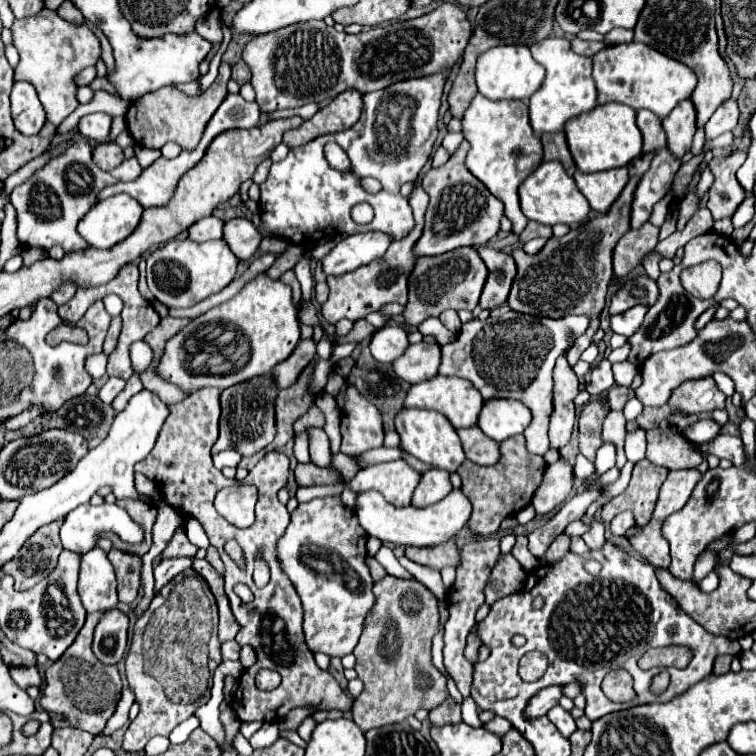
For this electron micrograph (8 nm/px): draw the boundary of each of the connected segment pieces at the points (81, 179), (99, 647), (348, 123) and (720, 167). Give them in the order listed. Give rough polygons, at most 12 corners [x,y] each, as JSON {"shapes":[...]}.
{"shapes":[[[75,143],[11,191],[23,247],[67,253],[89,243],[77,223],[101,189],[133,181],[135,157],[113,171]],[[119,609],[95,627],[93,653],[117,665],[127,651],[129,621]],[[337,95],[311,119],[283,135],[293,149],[357,123],[363,95]],[[743,151],[713,159],[715,183],[707,207],[715,221],[731,217],[745,191],[735,171],[745,161]]]}

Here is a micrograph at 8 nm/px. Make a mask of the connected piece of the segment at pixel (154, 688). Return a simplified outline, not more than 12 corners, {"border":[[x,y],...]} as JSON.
{"border":[[141,651],[125,659],[141,711],[123,749],[141,753],[151,737],[167,737],[197,703],[169,703],[145,671]]}

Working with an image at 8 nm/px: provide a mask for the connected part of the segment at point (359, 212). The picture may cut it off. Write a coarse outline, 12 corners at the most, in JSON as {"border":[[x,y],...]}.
{"border":[[368,203],[353,207],[351,216],[359,224],[370,223],[372,209]]}

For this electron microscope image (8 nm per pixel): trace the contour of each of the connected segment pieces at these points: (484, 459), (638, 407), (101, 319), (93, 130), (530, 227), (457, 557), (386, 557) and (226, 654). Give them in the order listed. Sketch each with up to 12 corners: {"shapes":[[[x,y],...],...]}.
{"shapes":[[[479,427],[457,431],[463,451],[477,465],[499,463],[499,443]],[[631,398],[623,413],[627,422],[635,422],[643,411],[643,404]],[[95,301],[77,325],[89,333],[85,357],[103,349],[111,315]],[[105,113],[81,117],[79,133],[107,141],[111,117]],[[529,221],[519,235],[521,243],[551,237],[551,227]],[[455,541],[425,549],[407,547],[405,557],[441,571],[459,567]],[[381,545],[375,559],[395,577],[411,579],[399,565],[393,549]],[[237,641],[221,645],[223,659],[239,659],[241,645]]]}

